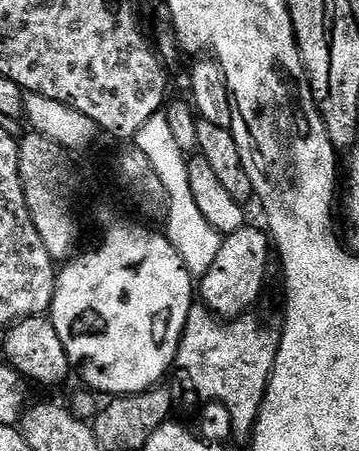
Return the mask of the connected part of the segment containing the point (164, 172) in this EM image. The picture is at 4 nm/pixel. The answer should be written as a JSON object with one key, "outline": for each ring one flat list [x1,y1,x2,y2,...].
{"outline":[[177,131,173,132,139,132,132,139,133,145,140,148,148,157,156,175,167,192,168,207,166,211,166,237,170,244,181,256,185,268,190,272,191,279,200,280,211,269,213,262,219,253,223,237,208,220,202,216,202,212,196,205,193,194,193,181,190,178,190,170,186,160,186,153,181,150,180,139]]}

